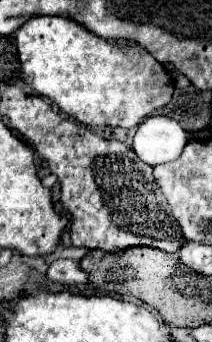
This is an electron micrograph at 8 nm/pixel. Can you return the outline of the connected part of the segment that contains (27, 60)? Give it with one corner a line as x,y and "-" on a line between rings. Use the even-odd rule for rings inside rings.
32,17
16,31
18,57
22,63
24,81
40,95
58,103
58,107
84,125
108,125
132,129
140,125
152,111
164,107
174,93
172,77
146,49
142,47
118,47
94,33
84,31
84,27
68,21
64,17

